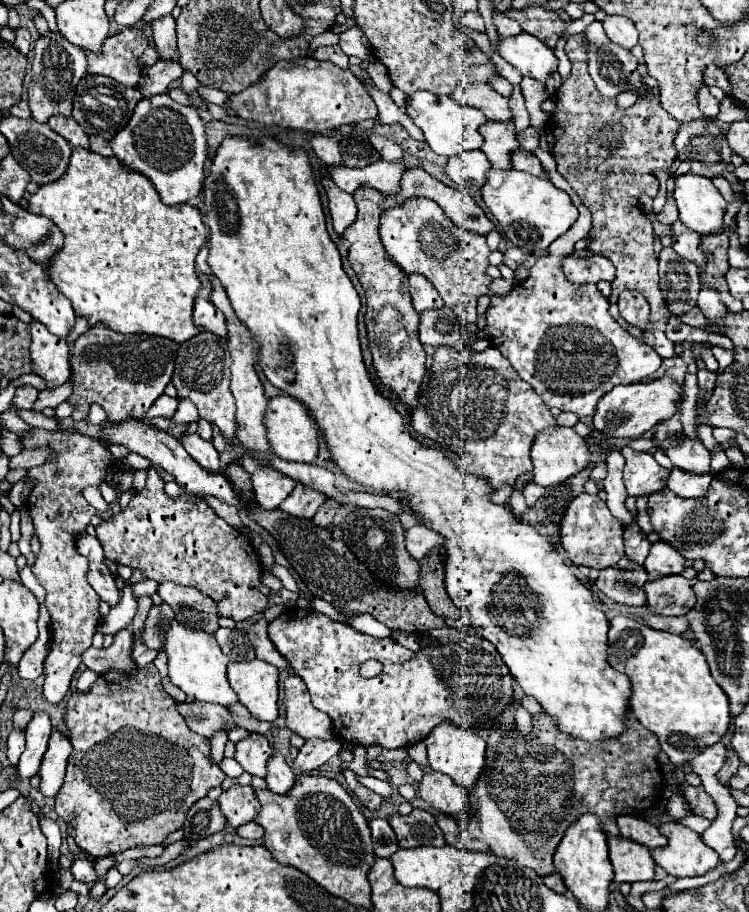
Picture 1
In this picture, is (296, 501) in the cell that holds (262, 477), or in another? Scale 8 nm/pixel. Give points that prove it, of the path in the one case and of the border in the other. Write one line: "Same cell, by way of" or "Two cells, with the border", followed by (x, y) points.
Two cells, with the border (278, 509), (278, 507), (285, 501), (285, 498), (287, 498), (287, 496), (291, 494), (291, 492), (294, 490), (294, 487), (298, 483)

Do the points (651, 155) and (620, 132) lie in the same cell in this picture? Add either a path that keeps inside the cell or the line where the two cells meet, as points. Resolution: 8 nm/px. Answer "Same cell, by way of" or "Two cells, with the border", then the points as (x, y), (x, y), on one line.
Same cell, by way of (653, 152), (644, 148), (628, 140)

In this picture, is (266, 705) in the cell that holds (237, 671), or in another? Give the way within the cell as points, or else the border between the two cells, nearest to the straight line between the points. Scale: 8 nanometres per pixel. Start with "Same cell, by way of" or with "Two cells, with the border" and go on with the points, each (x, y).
Same cell, by way of (256, 687)

